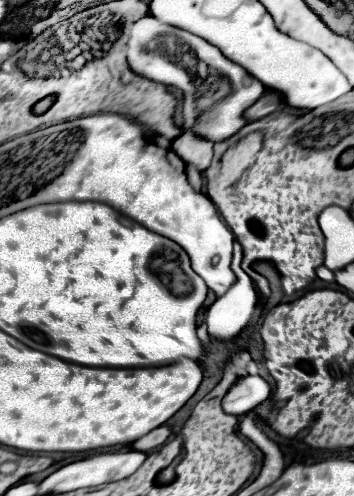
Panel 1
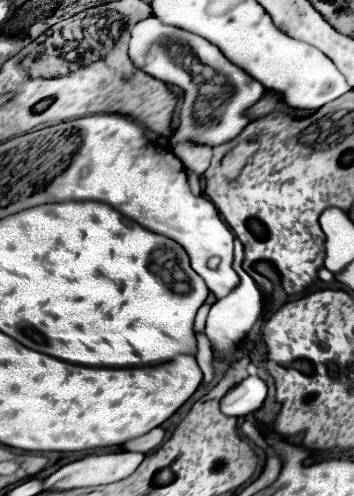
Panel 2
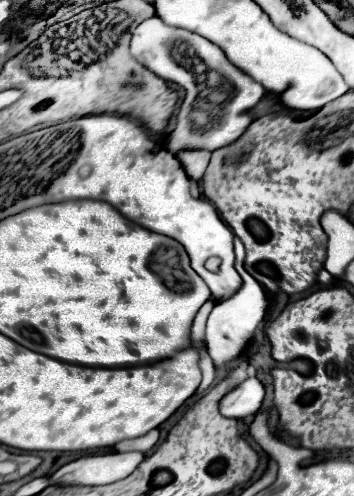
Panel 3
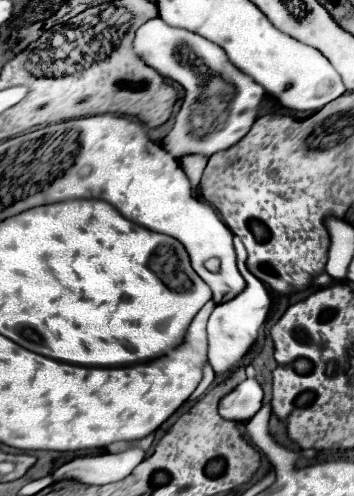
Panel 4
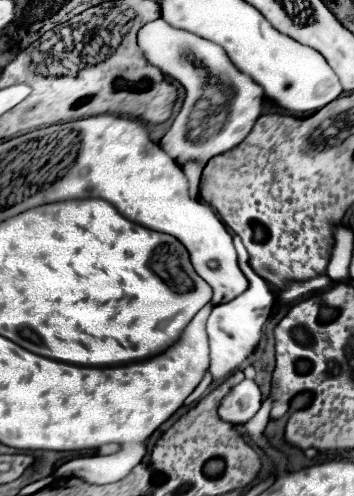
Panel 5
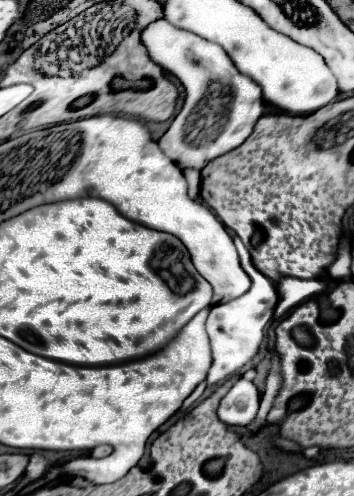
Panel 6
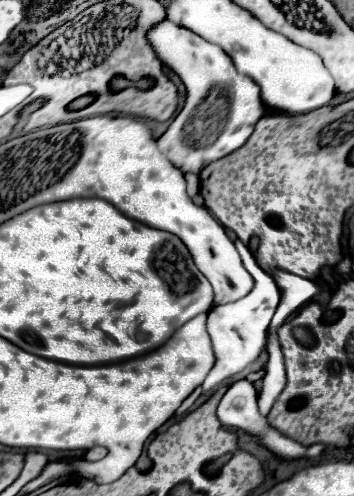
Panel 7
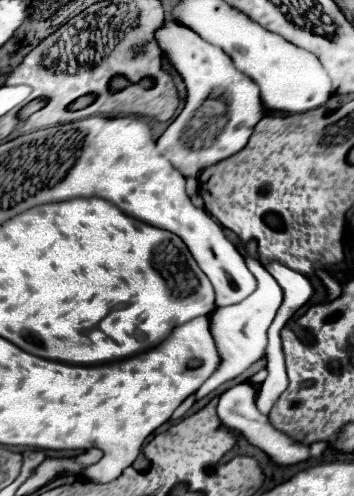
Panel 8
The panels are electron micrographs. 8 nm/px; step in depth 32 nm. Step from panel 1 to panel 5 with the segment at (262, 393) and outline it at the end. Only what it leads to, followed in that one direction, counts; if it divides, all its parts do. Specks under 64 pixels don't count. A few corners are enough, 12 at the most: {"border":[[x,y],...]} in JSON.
{"border":[[244,379],[222,398],[220,418],[246,424],[262,406],[258,384]]}

